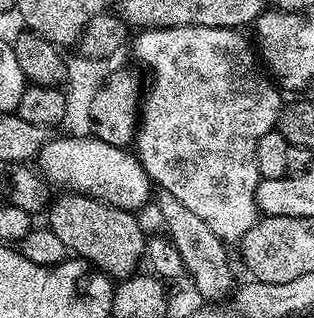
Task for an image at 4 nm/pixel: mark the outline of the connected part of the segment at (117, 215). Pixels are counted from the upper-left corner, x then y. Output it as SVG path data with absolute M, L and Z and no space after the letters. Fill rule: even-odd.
M60 192L60 194L51 199L50 205L46 211L47 229L54 232L54 236L58 236L58 240L62 240L62 244L66 244L69 255L82 258L97 270L101 270L103 274L108 275L113 280L123 280L132 277L137 273L136 266L145 261L145 241L146 233L140 227L140 222L135 213L130 210L119 210L113 206L107 206L105 202L94 200L85 194L73 194L71 192Z

